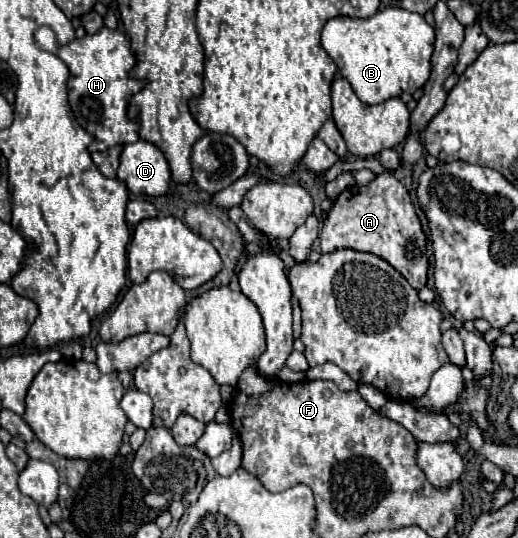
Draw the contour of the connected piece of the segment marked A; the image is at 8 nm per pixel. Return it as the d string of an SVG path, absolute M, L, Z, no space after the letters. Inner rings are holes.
M382 172L366 186L346 188L332 204L328 220L320 230L322 252L338 248L354 248L360 252L372 252L392 264L412 288L426 286L428 254L426 236L412 206L408 189L390 172Z

